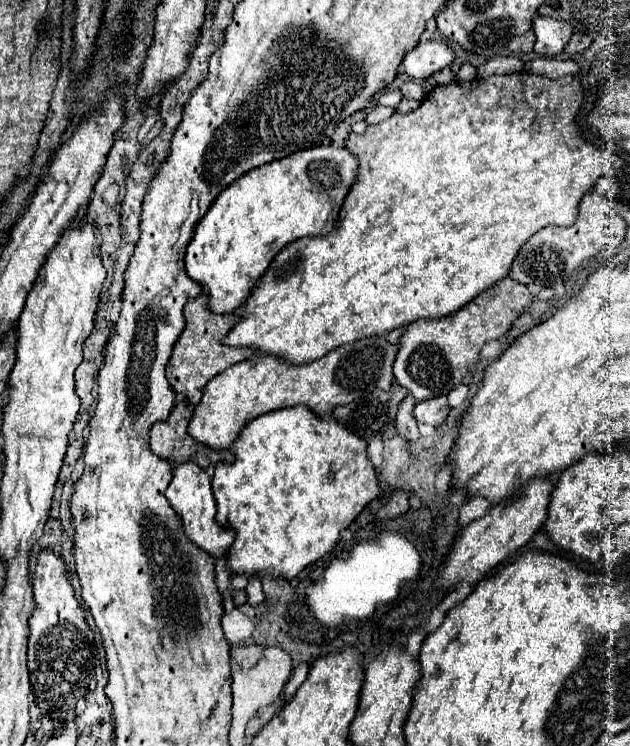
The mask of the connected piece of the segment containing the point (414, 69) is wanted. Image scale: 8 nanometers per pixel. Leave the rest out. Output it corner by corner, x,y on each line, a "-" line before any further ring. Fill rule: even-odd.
439,40
419,42
411,52
405,54
401,68
413,80
427,80
433,72
449,66
453,62
453,50

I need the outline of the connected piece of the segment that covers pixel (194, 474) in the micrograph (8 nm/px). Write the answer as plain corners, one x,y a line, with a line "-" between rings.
183,462
183,464
177,464
173,468
173,480
165,492
167,500
171,502
173,510
177,510
181,522
183,522
183,528
187,532
187,536
199,546
203,548
205,552
213,554
213,556
225,556
227,548
233,544
233,538
235,534
221,528
217,522
215,522
215,512
217,512
217,502
215,502
215,496
211,492
211,478
209,474
199,468
195,462

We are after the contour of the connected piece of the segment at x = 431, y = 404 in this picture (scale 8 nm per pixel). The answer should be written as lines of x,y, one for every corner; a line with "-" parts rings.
437,396
431,400
423,400
415,404
413,416
417,422
421,424
431,424
435,428
439,428
449,414
449,404
447,404
447,396

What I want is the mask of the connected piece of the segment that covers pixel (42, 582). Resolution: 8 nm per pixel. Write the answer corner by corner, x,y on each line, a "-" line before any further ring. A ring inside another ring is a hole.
43,550
39,554
39,562
35,568
33,578
33,598
35,598
35,612
29,620
29,674
31,674
31,688
35,698
53,698
57,704
61,702
61,714
65,714
65,722
75,718
75,702
89,692
93,672
99,664
97,660
97,646
91,628
85,622
83,608
75,600
73,588
67,580
65,568
61,558
51,552

